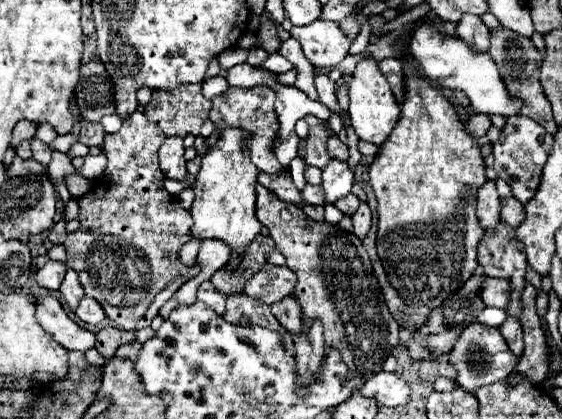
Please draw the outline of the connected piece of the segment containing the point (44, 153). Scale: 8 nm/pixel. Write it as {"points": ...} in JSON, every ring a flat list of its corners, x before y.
{"points":[[39,138,31,140,31,150,33,150,33,160,41,162,43,166,47,166,51,162,51,148,45,142,41,142]]}

